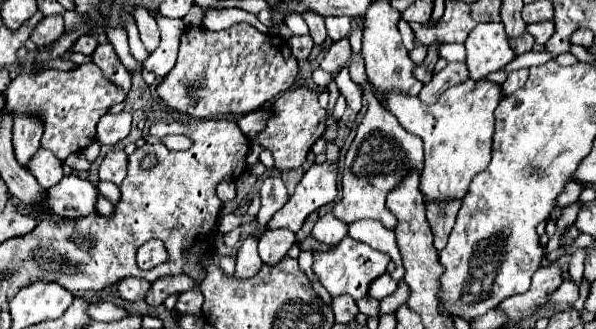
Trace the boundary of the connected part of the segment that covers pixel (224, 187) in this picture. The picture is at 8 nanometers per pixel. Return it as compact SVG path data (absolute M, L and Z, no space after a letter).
M222 180L222 182L216 186L216 194L218 194L218 198L220 198L222 202L232 200L232 198L236 196L236 186L234 186L234 182Z

